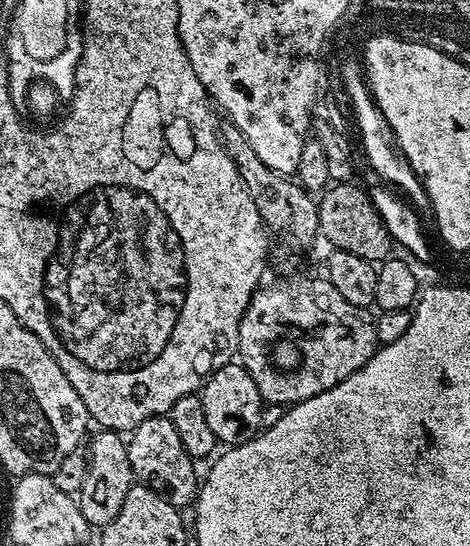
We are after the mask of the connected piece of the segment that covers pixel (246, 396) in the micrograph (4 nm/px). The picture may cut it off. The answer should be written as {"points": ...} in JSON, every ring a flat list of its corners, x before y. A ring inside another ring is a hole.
{"points":[[239,361,227,362,208,377,199,391,202,409,206,411,206,420,214,431,217,443,225,447,241,446,261,433,260,421,264,418,266,403,260,397,258,384,250,376,250,372]]}

